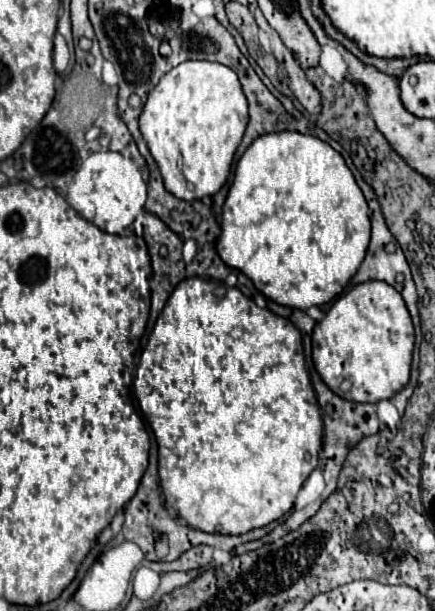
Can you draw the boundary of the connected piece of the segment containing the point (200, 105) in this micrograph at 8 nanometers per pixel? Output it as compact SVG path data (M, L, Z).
M187 60L171 68L149 92L139 128L161 170L165 188L191 202L217 194L227 182L247 122L247 98L237 74L219 62Z

